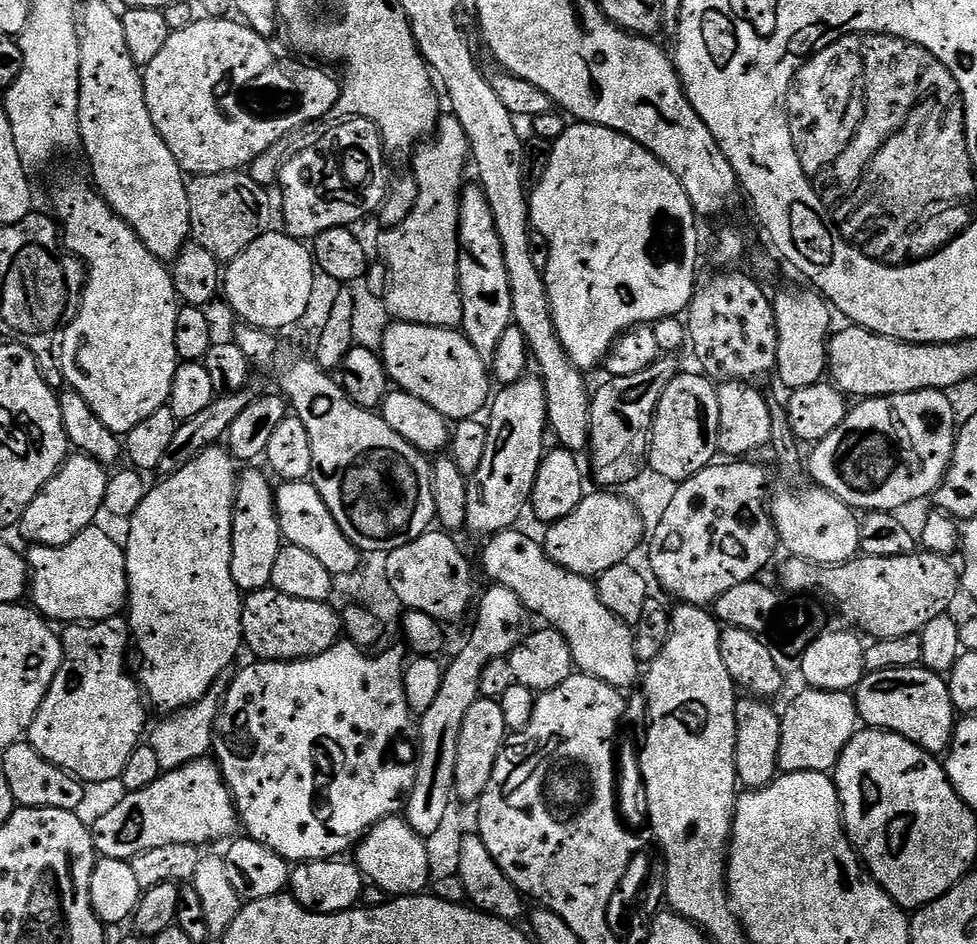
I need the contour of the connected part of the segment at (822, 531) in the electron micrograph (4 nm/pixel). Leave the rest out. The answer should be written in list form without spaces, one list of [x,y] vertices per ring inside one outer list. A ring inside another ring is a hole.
[[[811,487],[804,488],[801,492],[780,492],[773,500],[771,497],[770,515],[772,527],[776,529],[779,547],[785,548],[789,557],[797,560],[808,560],[811,564],[821,566],[844,564],[846,561],[855,558],[860,552],[860,523],[857,513],[824,488]]]

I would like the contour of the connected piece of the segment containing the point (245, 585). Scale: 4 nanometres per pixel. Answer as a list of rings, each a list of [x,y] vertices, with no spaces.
[[[241,471],[236,486],[236,501],[232,503],[230,574],[244,594],[257,592],[271,585],[274,562],[282,547],[274,488],[273,485],[268,485],[269,477],[265,476],[260,472]]]

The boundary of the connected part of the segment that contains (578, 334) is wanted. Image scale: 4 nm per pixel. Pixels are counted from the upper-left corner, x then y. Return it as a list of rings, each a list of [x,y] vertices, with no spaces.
[[[576,122],[573,125],[573,128],[572,125],[565,127],[564,132],[551,145],[548,164],[545,165],[543,172],[539,173],[538,180],[540,181],[537,182],[536,189],[531,189],[528,197],[528,210],[531,227],[543,234],[548,243],[547,271],[549,273],[557,272],[560,275],[556,280],[558,287],[573,288],[576,291],[572,296],[572,328],[568,324],[561,323],[557,327],[556,333],[572,365],[581,370],[589,370],[588,368],[594,367],[595,364],[597,367],[603,361],[609,350],[612,349],[613,342],[623,332],[637,328],[640,324],[652,326],[657,320],[679,317],[692,303],[692,293],[698,287],[696,255],[700,252],[700,236],[696,233],[698,217],[692,208],[690,198],[686,198],[686,190],[682,190],[678,178],[674,178],[674,174],[670,174],[670,170],[666,170],[666,166],[662,166],[662,162],[658,162],[658,158],[654,158],[654,154],[650,154],[650,150],[646,150],[641,144],[634,142],[634,138],[610,130],[606,126],[583,122]]]

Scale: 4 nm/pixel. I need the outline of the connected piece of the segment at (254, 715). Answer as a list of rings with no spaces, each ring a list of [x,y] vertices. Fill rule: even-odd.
[[[341,638],[336,641],[336,645],[330,650],[326,650],[317,656],[311,656],[305,660],[262,660],[257,659],[256,664],[248,664],[232,681],[228,684],[228,689],[224,692],[224,700],[219,701],[216,709],[216,721],[212,727],[212,752],[217,764],[220,765],[220,773],[224,775],[224,784],[230,790],[232,801],[236,803],[236,815],[242,828],[245,828],[247,835],[253,840],[262,842],[262,846],[270,846],[270,850],[274,850],[278,855],[289,862],[303,862],[305,860],[331,860],[340,858],[345,855],[344,851],[353,849],[363,839],[365,832],[369,832],[382,818],[397,815],[401,811],[402,801],[407,797],[408,792],[414,786],[414,778],[416,777],[416,750],[418,747],[418,720],[410,710],[410,706],[406,702],[406,694],[404,693],[404,669],[406,667],[406,656],[403,656],[398,649],[392,648],[389,652],[384,652],[375,660],[365,649],[359,648],[347,638]]]

